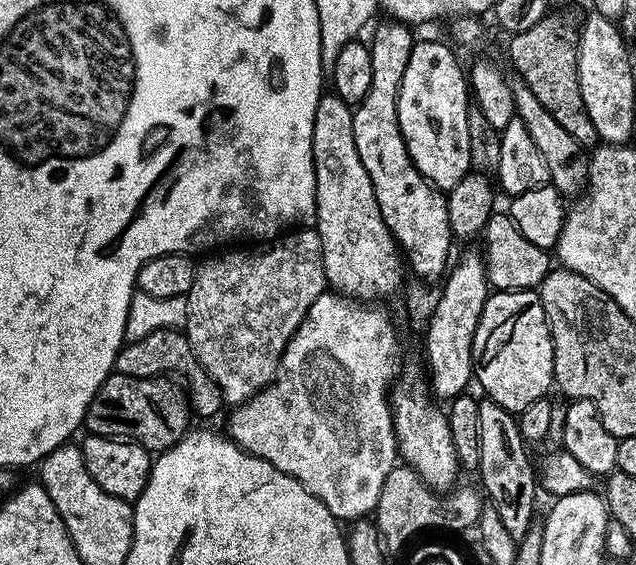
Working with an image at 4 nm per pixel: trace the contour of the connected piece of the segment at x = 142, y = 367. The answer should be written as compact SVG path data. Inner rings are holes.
M178 328L154 330L154 334L146 334L146 338L125 343L116 356L115 371L119 375L130 378L150 378L151 376L179 378L190 389L187 398L191 411L195 415L197 412L200 416L216 416L220 412L220 407L225 407L226 404L224 391L218 386L215 378L203 370L198 370L196 355L188 337Z

